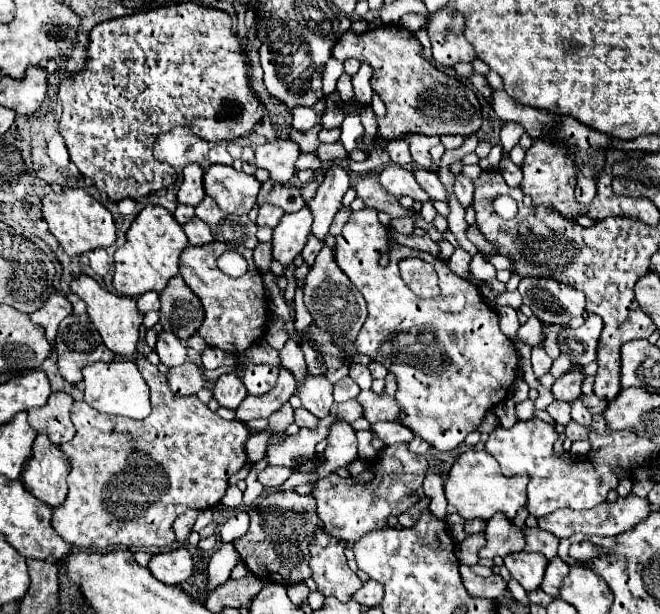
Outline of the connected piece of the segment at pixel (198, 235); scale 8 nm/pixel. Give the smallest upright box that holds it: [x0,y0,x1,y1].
[183,218,215,246]

